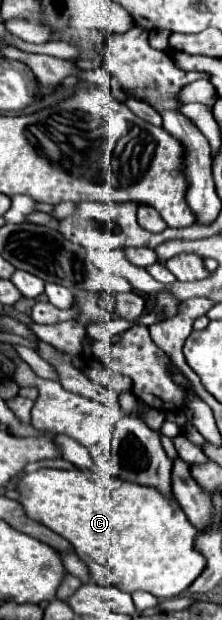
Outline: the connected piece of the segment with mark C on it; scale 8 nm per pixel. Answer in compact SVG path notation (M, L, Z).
M41 468L37 472L23 474L17 490L19 504L25 514L63 536L73 546L75 554L85 562L91 582L95 584L111 584L127 594L143 590L157 598L175 598L183 594L201 574L201 568L205 568L205 558L193 548L197 528L187 520L185 512L173 498L163 496L155 488L145 488L121 478L85 470Z

